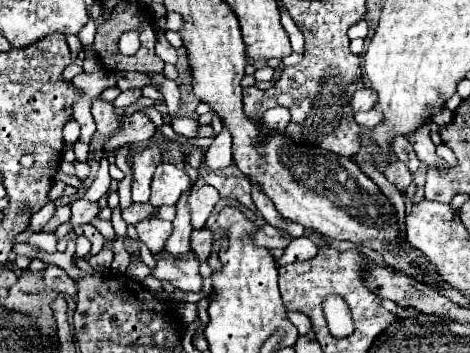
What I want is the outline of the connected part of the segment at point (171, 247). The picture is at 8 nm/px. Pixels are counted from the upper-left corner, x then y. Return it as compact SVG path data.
M190 190L184 192L184 196L180 196L180 200L176 202L176 218L172 220L172 236L166 242L166 250L172 256L180 256L186 254L190 250L190 232L192 232L192 224L190 224L190 210L188 210L188 196Z

